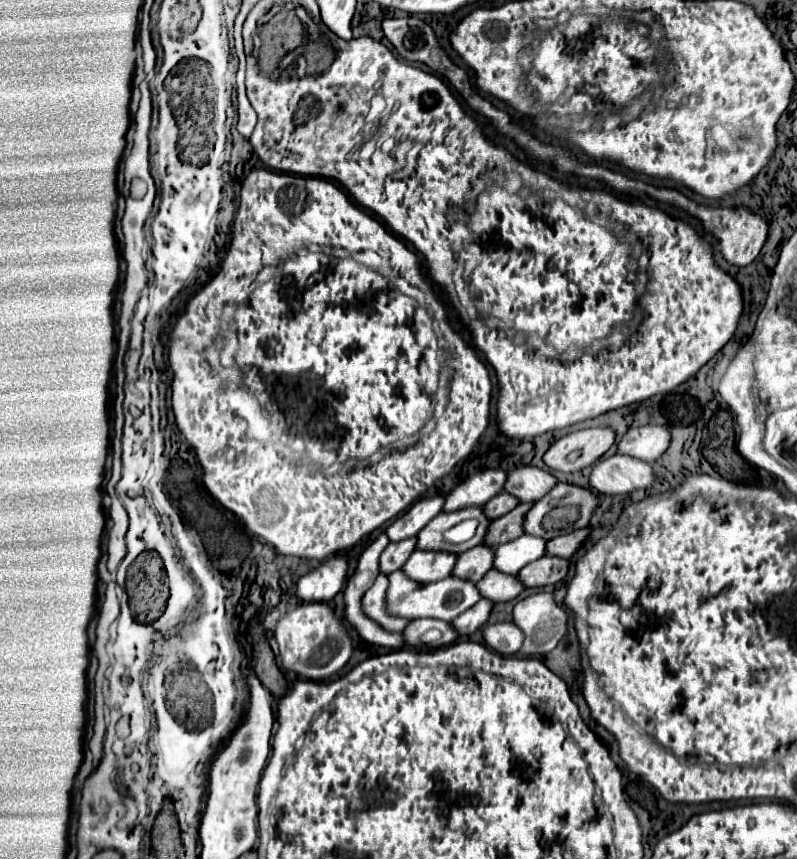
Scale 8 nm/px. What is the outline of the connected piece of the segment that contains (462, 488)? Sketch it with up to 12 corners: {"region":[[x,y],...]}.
{"region":[[503,469],[475,473],[457,485],[443,511],[485,505],[503,491]]}

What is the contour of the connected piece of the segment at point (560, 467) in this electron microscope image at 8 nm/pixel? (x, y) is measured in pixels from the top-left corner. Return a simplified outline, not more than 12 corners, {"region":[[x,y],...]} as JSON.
{"region":[[583,429],[555,441],[543,461],[573,473],[615,445],[613,429]]}

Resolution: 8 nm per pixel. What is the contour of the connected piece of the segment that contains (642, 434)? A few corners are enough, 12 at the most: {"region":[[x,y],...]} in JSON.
{"region":[[667,427],[629,429],[617,453],[653,463],[671,445]]}

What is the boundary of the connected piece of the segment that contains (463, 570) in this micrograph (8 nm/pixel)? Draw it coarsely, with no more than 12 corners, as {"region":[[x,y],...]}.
{"region":[[485,543],[461,553],[453,575],[477,583],[493,569]]}

